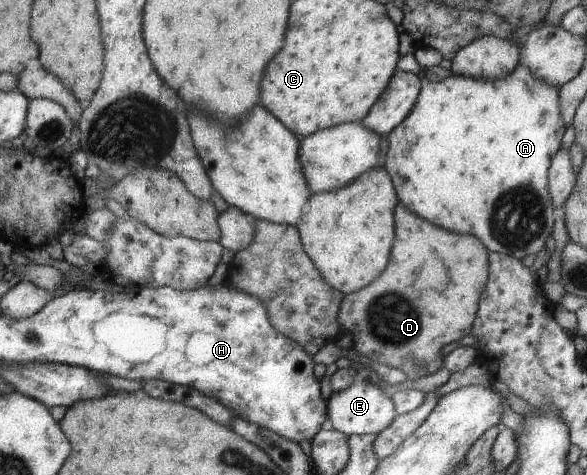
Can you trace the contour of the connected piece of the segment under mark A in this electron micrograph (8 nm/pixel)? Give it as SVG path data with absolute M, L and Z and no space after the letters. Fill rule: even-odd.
M519 62L514 65L514 68L502 78L495 78L494 80L473 79L463 76L447 76L440 82L423 81L421 89L419 90L417 99L414 101L410 112L405 116L405 119L395 125L395 127L388 133L387 152L384 158L383 167L393 181L395 187L395 195L397 199L411 211L417 213L419 217L427 219L429 223L437 225L455 233L469 233L475 235L485 249L495 251L498 254L511 256L521 260L525 255L533 253L534 255L545 246L545 240L549 236L551 227L553 225L553 215L551 214L554 205L550 200L548 194L548 167L553 155L560 148L561 136L563 135L564 125L561 121L559 109L560 87L558 85L549 85L546 81L538 80L529 71L529 68L523 63Z

